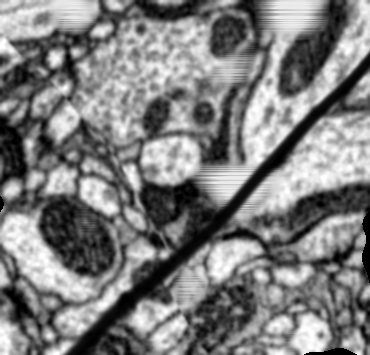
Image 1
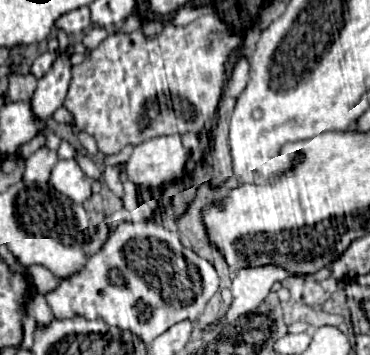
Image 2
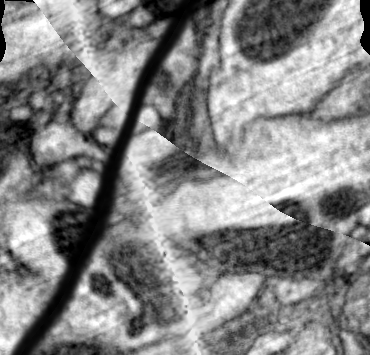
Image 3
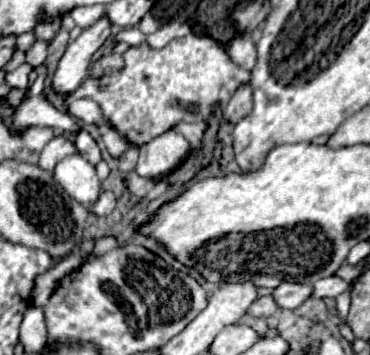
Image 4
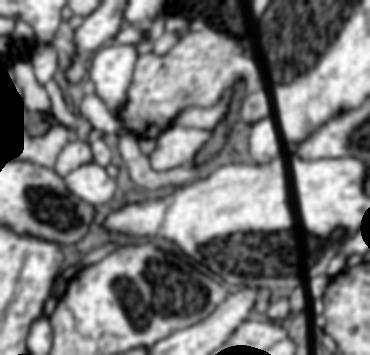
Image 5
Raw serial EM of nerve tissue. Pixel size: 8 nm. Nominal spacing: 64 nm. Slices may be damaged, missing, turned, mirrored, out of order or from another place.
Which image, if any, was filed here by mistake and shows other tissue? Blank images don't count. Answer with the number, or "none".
none

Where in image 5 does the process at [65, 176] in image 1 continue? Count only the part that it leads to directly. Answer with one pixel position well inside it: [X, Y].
[76, 154]

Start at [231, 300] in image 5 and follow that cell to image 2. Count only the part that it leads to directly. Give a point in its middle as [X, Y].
[252, 284]

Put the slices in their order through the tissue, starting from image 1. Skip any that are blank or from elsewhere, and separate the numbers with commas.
1, 2, 3, 4, 5

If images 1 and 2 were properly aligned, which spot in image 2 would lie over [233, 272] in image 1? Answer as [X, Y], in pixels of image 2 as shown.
[262, 289]

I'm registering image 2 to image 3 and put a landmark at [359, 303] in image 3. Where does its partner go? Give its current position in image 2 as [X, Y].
[369, 305]

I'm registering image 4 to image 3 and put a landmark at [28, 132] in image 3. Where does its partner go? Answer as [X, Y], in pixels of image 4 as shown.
[4, 107]

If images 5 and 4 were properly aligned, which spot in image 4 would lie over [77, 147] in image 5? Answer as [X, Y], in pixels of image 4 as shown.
[64, 141]

